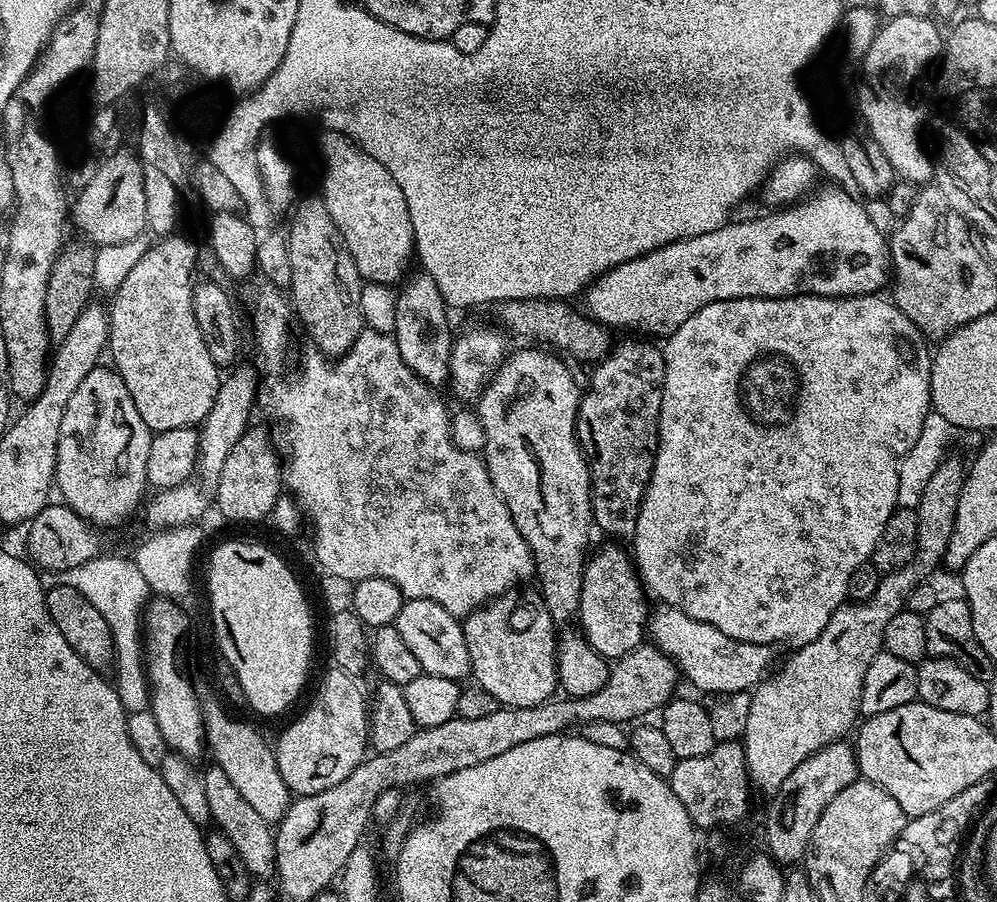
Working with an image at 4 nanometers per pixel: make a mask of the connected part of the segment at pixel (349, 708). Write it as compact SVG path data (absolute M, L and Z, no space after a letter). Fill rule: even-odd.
M335 666L329 669L312 705L274 744L278 774L282 774L282 782L286 782L289 793L296 796L318 794L322 790L330 790L330 786L338 786L342 778L350 778L352 771L366 759L370 748L370 708L366 696L364 700L357 681L349 672Z

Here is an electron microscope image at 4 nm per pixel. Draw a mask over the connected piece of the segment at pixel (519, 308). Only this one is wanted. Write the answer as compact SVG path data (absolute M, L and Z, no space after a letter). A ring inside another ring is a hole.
M537 298L534 300L501 300L495 305L496 316L505 324L503 327L516 336L546 336L561 353L569 352L580 360L599 362L613 347L613 333L598 320L583 311L575 312L564 298Z

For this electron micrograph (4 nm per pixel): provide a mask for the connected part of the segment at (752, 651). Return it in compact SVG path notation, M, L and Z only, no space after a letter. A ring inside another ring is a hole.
M661 603L656 607L651 609L648 618L647 635L651 643L674 661L683 679L685 676L698 691L711 694L747 692L765 675L766 669L760 664L768 664L772 660L773 649L769 645L747 644L730 638L714 626L698 622L669 604Z

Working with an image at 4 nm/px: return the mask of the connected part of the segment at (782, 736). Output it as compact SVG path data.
M955 458L949 459L940 465L940 469L926 484L926 490L920 499L920 505L914 509L918 530L916 531L917 549L910 562L897 566L891 572L885 572L878 582L878 590L869 600L845 602L826 622L826 630L814 638L814 642L801 644L796 652L776 673L765 675L751 689L752 701L750 702L750 715L746 722L746 730L742 737L744 757L748 767L748 778L753 789L760 792L774 794L794 774L794 766L806 762L810 754L822 750L827 744L836 740L844 740L847 732L853 731L860 711L860 695L862 682L866 679L866 670L870 662L884 647L884 631L894 614L905 611L906 601L910 590L925 579L928 568L939 565L944 559L944 551L950 542L950 534L954 532L954 514L958 510L958 494L964 485L966 475L965 465L960 465Z

